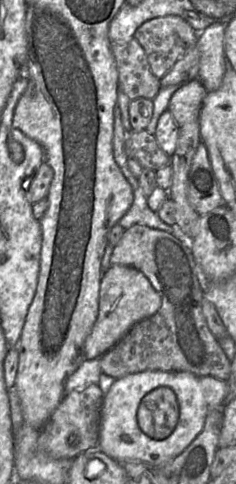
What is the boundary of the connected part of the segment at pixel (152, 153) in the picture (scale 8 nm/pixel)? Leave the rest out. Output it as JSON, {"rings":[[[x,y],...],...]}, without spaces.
{"rings":[[[146,129],[129,133],[124,147],[127,158],[136,160],[142,168],[156,172],[170,164],[171,157],[163,152],[154,135],[149,134]]]}

